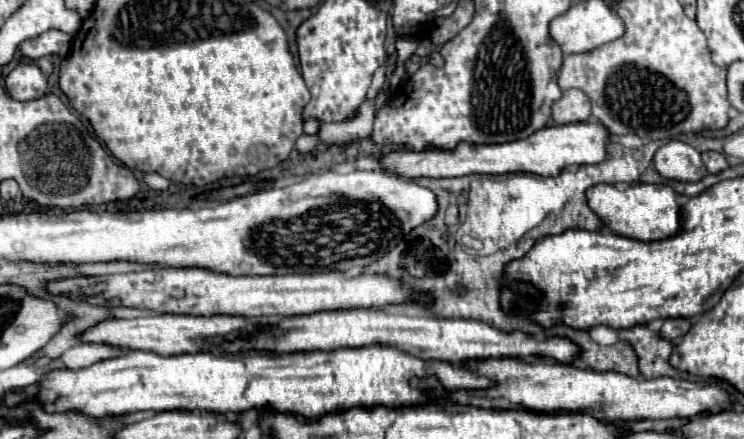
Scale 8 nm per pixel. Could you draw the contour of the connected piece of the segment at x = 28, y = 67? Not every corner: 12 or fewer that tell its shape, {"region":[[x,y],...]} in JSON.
{"region":[[20,64],[6,76],[14,100],[46,94],[46,76],[34,64]]}

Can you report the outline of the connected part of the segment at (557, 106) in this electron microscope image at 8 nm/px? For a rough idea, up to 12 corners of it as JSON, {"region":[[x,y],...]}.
{"region":[[566,90],[552,104],[556,124],[584,122],[590,100],[580,90]]}

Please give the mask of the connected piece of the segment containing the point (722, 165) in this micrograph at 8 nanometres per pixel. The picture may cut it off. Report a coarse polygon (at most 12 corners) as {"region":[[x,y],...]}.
{"region":[[702,152],[702,162],[710,174],[728,168],[720,152]]}

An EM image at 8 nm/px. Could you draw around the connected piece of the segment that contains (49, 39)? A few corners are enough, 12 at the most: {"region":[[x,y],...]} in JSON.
{"region":[[58,30],[42,34],[42,48],[34,58],[46,54],[68,56],[72,36]]}

